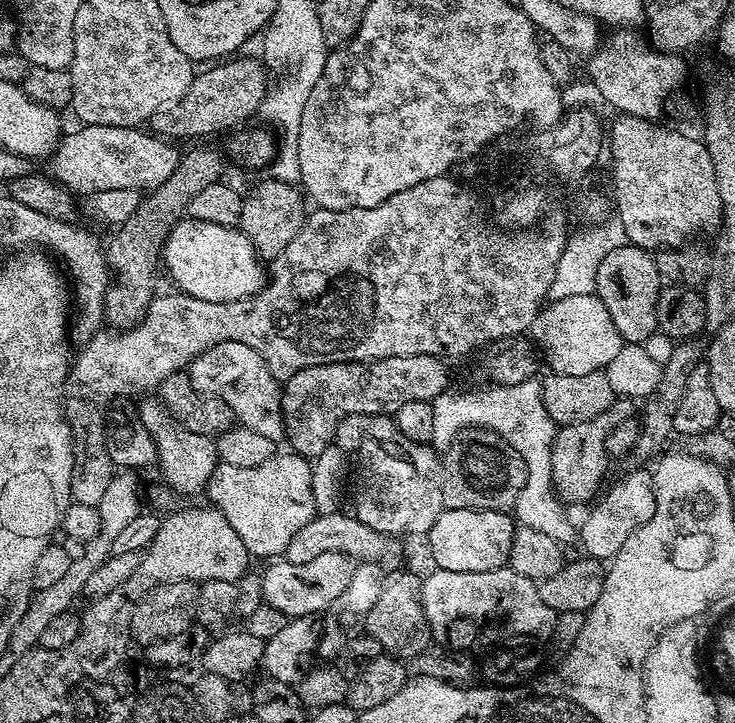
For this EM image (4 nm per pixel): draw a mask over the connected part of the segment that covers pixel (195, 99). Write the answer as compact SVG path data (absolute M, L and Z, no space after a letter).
M228 58L205 68L208 69L201 76L200 73L193 75L190 90L186 90L178 106L170 106L170 110L152 116L150 128L155 135L172 142L196 142L201 138L212 138L208 136L215 132L235 129L240 126L235 124L259 113L260 104L270 87L269 81L264 81L265 65L259 59Z

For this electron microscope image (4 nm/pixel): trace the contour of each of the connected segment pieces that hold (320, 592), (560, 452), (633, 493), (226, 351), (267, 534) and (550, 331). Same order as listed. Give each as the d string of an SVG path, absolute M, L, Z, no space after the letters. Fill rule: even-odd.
M327 552L301 564L283 558L269 564L272 565L260 576L260 594L263 603L274 606L274 610L282 610L282 614L289 618L298 616L316 618L327 612L334 598L338 598L338 594L342 594L342 590L350 586L354 560L343 552Z
M616 398L609 408L598 414L598 418L566 424L557 431L556 441L552 444L552 487L565 505L580 504L588 499L591 501L601 491L600 483L603 482L610 463L608 455L610 430L614 430L614 426L619 426L622 422L633 419L633 416L633 401Z
M644 466L636 467L640 468L626 473L608 493L605 491L591 505L593 508L589 510L584 525L582 523L579 525L578 544L584 547L583 555L585 557L601 562L611 561L612 557L618 554L618 550L622 550L622 546L626 546L626 538L630 538L630 534L634 534L634 530L638 530L638 526L642 526L646 522L650 522L650 518L654 518L656 491L652 481L652 472L644 469L647 468Z
M242 342L215 344L192 360L186 369L186 375L192 379L192 385L199 392L214 396L224 403L229 413L243 427L274 442L285 439L281 381L270 374L266 362L257 352L250 350L250 346L242 346Z
M291 450L277 451L275 456L266 458L262 466L243 468L220 462L217 463L214 474L210 474L206 489L207 503L220 511L222 518L226 518L230 526L234 526L234 534L242 538L242 546L246 546L249 557L280 558L290 546L290 538L294 538L294 534L298 534L298 530L302 530L302 526L306 526L306 522L310 522L312 517L317 515L311 489L311 474L312 464Z
M595 293L549 301L535 316L528 334L543 361L545 358L551 373L575 377L605 369L624 345L614 330L614 322L611 321L606 306Z

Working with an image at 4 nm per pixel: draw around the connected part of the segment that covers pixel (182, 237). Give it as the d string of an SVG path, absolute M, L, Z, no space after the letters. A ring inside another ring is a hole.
M180 218L172 225L162 249L163 267L168 267L168 276L177 284L185 296L193 296L206 302L234 302L254 296L266 283L266 268L257 256L250 238L239 227L214 226L214 222L202 222L191 218Z

